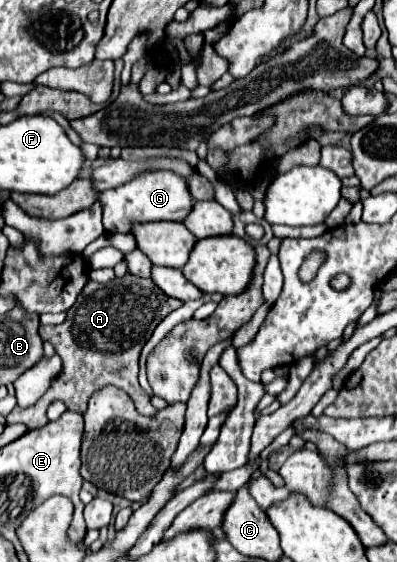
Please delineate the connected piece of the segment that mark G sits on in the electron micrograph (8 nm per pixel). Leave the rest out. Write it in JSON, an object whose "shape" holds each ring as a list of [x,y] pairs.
{"shape":[[[150,169],[136,175],[132,181],[100,193],[104,209],[104,229],[108,233],[128,233],[134,221],[184,221],[186,213],[194,207],[186,179],[166,169]]]}

